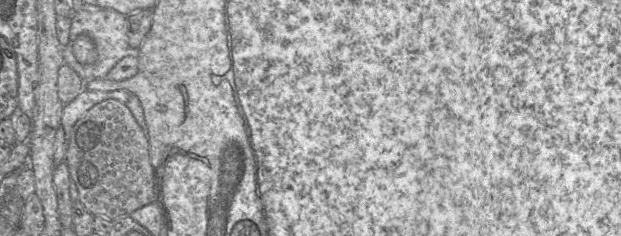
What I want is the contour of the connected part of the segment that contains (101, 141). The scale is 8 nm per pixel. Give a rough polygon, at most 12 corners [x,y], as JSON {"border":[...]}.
{"border":[[122,102],[75,123],[79,201],[115,220],[157,202],[147,134]]}

